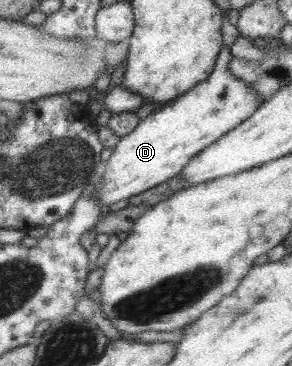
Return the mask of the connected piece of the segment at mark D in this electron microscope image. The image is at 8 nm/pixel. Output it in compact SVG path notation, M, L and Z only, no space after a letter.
M222 46L217 55L214 68L207 78L198 82L195 86L191 86L187 92L183 92L177 98L166 102L159 110L141 119L135 125L133 131L120 137L119 142L115 143L112 148L111 156L103 164L94 186L92 186L92 198L98 203L99 207L111 205L119 200L129 199L131 196L150 190L158 186L159 183L177 176L179 171L187 166L191 157L214 143L228 130L233 129L240 122L249 118L249 115L255 111L255 108L261 102L259 102L259 96L251 86L241 82L239 78L235 78L227 70L230 57L229 48Z

